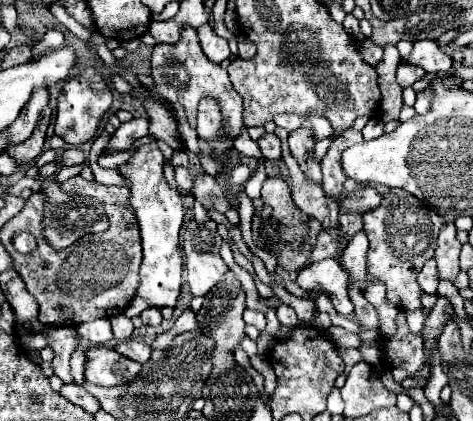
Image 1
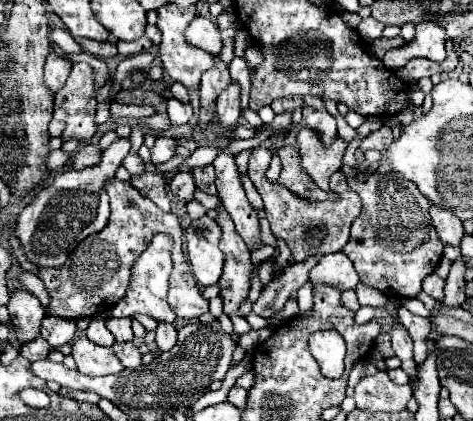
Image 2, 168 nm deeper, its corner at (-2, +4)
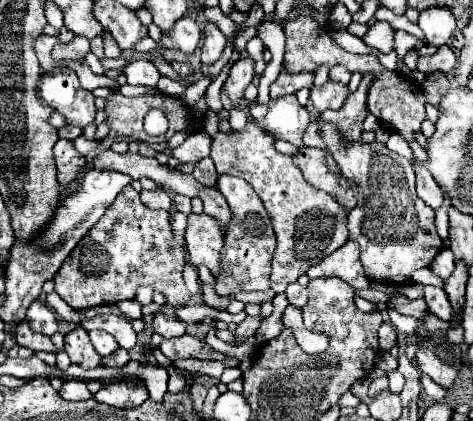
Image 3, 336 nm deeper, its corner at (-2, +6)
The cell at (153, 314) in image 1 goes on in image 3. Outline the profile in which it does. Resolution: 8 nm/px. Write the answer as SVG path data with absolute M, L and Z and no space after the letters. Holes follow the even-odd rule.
M183 334L181 338L165 338L159 346L159 350L169 358L169 360L177 360L177 358L199 358L199 360L227 360L229 356L219 354L215 350L211 350L209 346L203 346L203 342L195 336Z

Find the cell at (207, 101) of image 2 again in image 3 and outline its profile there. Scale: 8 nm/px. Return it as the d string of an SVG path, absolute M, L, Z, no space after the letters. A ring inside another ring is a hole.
M207 22L207 26L205 26L205 42L201 46L201 64L203 66L215 64L223 54L225 42L227 42L227 38L223 36L223 32L215 24Z

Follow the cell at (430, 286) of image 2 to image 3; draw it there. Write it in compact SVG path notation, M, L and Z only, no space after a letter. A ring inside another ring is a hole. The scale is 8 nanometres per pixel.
M425 286L425 302L429 304L429 310L441 318L441 320L449 320L453 310L451 310L451 304L449 304L449 298L445 294L443 288L437 288L437 286Z

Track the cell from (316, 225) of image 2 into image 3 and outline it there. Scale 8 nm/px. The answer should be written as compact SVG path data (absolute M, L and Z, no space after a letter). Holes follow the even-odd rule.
M254 122L238 132L219 132L211 144L211 158L217 174L241 176L249 182L255 194L263 200L265 210L271 216L273 230L277 236L277 250L273 254L271 290L275 294L285 292L287 284L297 282L309 266L317 264L349 240L347 230L347 208L333 200L327 192L315 190L303 180L303 174L293 164L291 156L283 156L273 148L273 138L265 134Z

